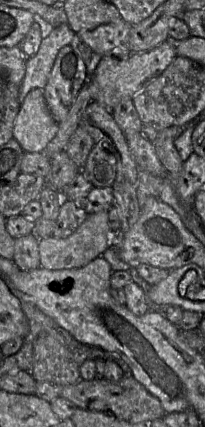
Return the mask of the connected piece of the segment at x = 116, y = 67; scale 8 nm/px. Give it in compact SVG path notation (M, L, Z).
M171 37L152 50L131 53L126 59L102 56L90 83L91 101L112 110L121 100L131 98L150 81L157 78L177 57L175 41Z

